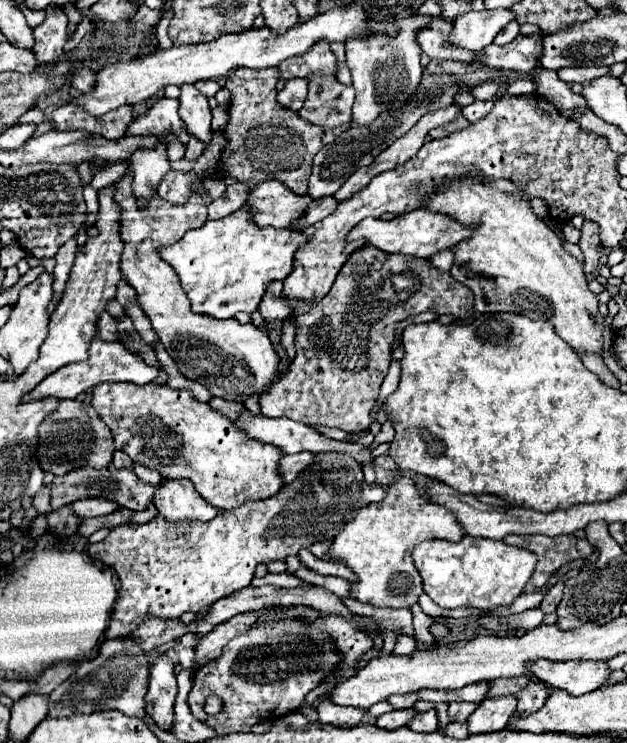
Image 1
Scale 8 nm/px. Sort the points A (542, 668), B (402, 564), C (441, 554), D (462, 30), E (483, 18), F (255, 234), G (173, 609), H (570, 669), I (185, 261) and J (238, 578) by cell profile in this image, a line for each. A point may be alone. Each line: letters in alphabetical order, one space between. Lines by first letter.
A H
B
C
D E
F I
G J

